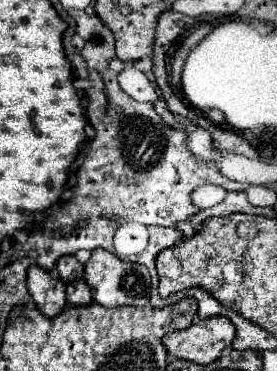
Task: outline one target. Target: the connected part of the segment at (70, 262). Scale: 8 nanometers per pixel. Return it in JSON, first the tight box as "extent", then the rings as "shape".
{"extent":[57,256,83,282],"shape":[[[65,256],[61,258],[61,262],[57,262],[57,276],[63,282],[71,282],[71,280],[81,280],[83,278],[83,264],[77,262],[75,256]]]}

